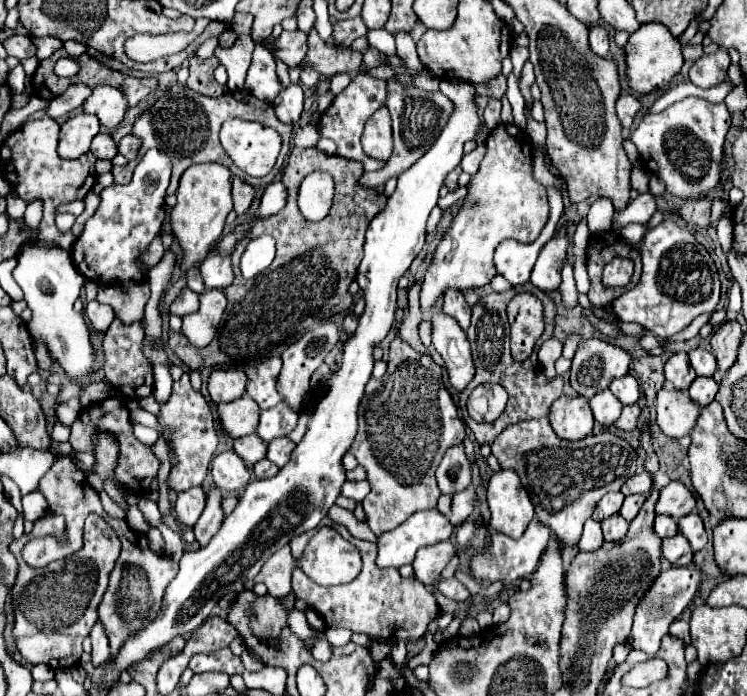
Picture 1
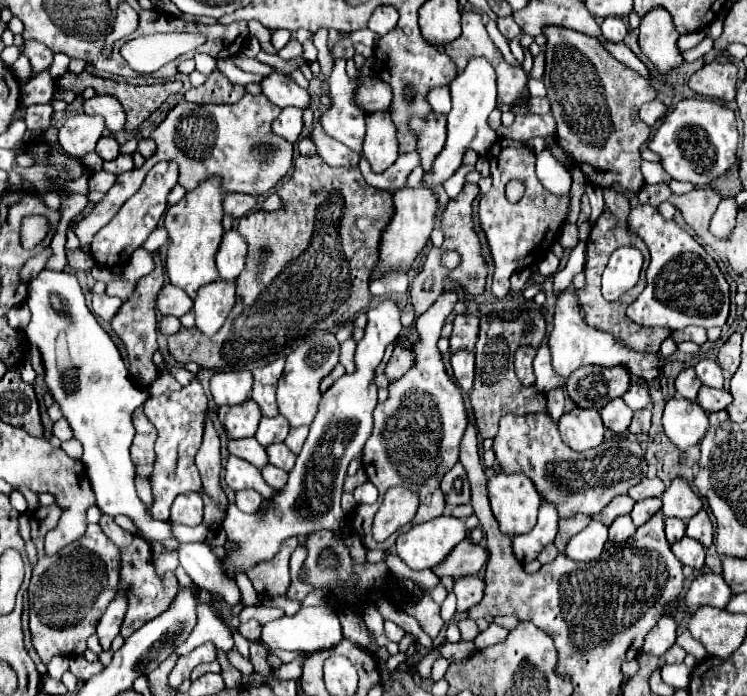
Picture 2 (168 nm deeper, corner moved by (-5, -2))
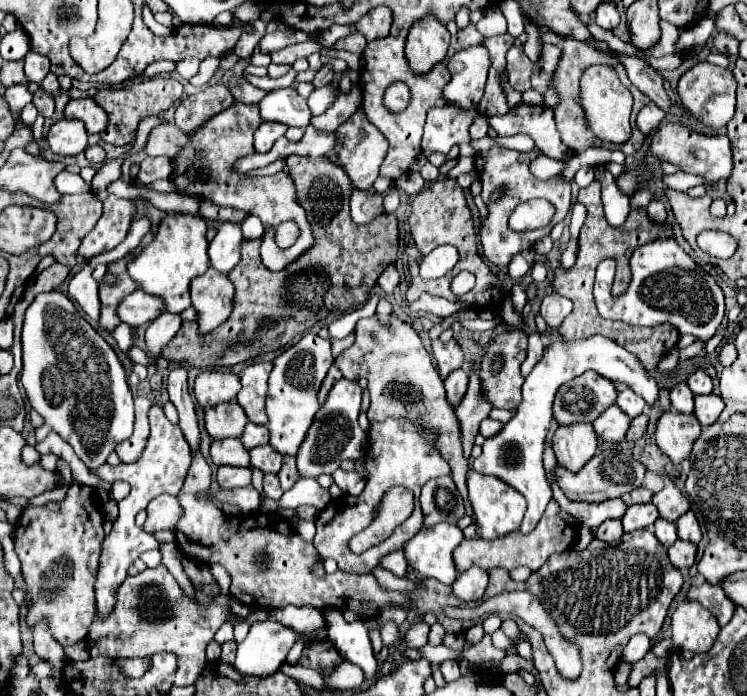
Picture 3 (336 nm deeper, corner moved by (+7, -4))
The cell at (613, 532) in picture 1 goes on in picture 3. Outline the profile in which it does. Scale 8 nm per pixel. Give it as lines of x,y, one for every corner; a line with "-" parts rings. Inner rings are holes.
612,519
612,521
604,521
598,529
596,529
596,537
600,541
606,541
606,543
612,543
612,541
618,541
622,537
622,523
620,519

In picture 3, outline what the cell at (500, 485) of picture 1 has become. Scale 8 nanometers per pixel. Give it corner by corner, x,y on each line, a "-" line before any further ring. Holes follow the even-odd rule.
470,471
468,493
470,493
470,503
472,503
476,519
478,519
478,531
480,531
482,539
504,537
504,535
520,529
520,523
522,523
522,517
526,511
526,501
524,501
524,495
518,493
514,487
510,487
508,483
504,483
498,477
480,475
476,471

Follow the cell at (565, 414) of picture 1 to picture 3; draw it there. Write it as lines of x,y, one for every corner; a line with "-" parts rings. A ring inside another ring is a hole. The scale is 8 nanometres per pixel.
592,423
558,427
552,437
552,447
562,467
570,471
582,469
584,463
596,453
596,433

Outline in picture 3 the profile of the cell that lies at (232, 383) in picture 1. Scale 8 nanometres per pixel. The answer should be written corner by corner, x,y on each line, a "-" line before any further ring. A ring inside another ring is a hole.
204,371
194,381
194,395
202,407
212,407
236,399
240,377
222,371

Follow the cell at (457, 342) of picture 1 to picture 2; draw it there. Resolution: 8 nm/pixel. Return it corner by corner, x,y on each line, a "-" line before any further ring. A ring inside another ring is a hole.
456,351
452,355
450,363
452,363
454,377
456,377
460,389
470,393
472,383
474,383
474,353
472,351

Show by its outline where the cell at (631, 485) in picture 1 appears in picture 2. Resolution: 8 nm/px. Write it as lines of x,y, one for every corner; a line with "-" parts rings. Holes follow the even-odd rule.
644,479
642,483
638,483
636,487
632,487
628,491
628,495
634,499
634,501
640,501
640,499
648,499
648,497
662,497
664,493
664,483
660,479

